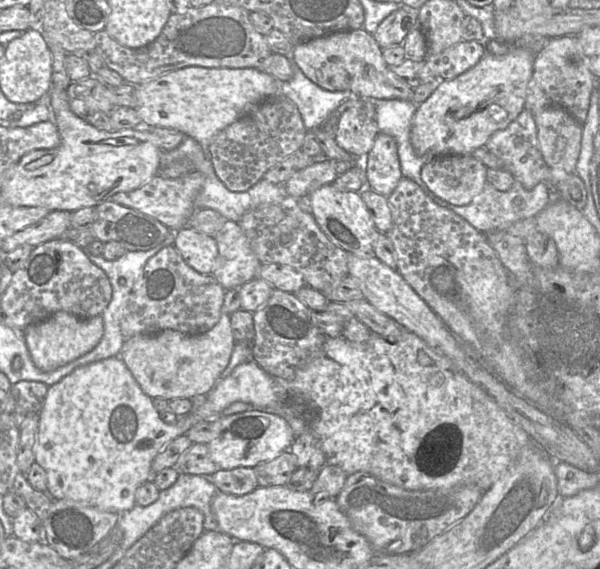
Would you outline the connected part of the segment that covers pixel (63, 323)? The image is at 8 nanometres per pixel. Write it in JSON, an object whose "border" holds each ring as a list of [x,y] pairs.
{"border":[[[59,311],[49,318],[23,330],[25,343],[34,365],[43,372],[51,372],[90,352],[99,343],[104,333],[101,316],[79,318]]]}

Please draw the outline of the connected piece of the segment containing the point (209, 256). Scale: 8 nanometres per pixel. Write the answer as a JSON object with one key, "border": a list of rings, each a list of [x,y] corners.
{"border":[[[182,228],[176,233],[173,245],[189,267],[200,274],[213,276],[218,257],[214,236]]]}

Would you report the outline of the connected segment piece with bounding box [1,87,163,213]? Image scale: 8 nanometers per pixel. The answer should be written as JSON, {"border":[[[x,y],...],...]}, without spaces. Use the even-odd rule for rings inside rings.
{"border":[[[52,87],[46,98],[52,112],[52,121],[58,128],[60,144],[52,149],[32,150],[8,170],[7,179],[1,187],[1,194],[9,204],[72,213],[80,208],[96,207],[107,200],[112,200],[112,196],[119,192],[135,190],[158,174],[163,166],[163,151],[150,141],[150,133],[146,128],[121,131],[98,130],[71,111],[67,89]]]}

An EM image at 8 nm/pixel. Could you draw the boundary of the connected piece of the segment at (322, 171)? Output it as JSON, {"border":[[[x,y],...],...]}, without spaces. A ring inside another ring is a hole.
{"border":[[[325,160],[316,162],[296,172],[282,184],[288,196],[309,196],[318,188],[333,183],[338,177],[334,167],[335,161]]]}

